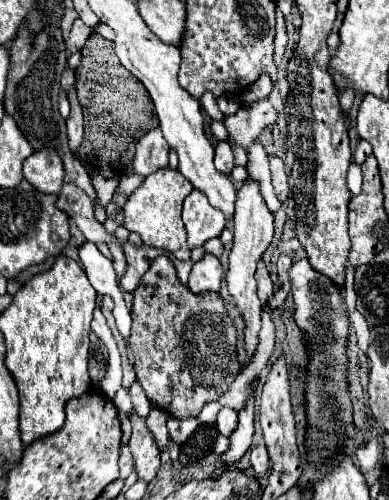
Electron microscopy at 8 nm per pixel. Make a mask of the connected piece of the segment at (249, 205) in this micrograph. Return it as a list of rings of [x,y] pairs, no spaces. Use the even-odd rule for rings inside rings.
[[[248,177],[238,189],[238,199],[236,199],[236,213],[234,213],[234,247],[230,253],[230,265],[228,265],[228,289],[232,295],[232,303],[242,311],[244,321],[246,321],[246,351],[248,359],[256,349],[258,343],[258,331],[260,331],[260,313],[262,313],[262,303],[258,301],[256,295],[256,265],[264,251],[268,249],[270,241],[274,235],[274,225],[272,225],[272,213],[266,207],[266,201],[260,195],[260,185],[252,177]]]

